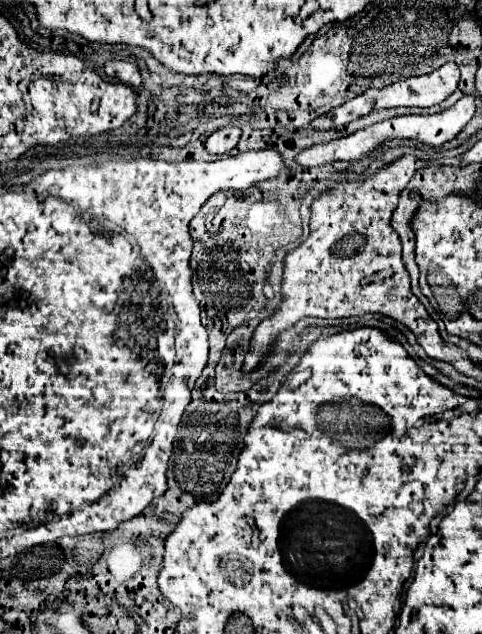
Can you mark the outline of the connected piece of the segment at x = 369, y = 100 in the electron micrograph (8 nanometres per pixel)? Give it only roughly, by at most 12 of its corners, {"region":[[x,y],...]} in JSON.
{"region":[[458,65],[368,89],[356,117],[388,107],[432,107],[456,91]]}

